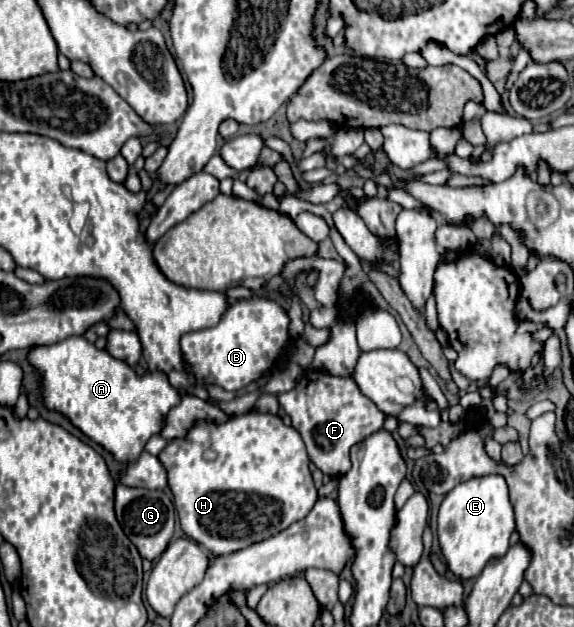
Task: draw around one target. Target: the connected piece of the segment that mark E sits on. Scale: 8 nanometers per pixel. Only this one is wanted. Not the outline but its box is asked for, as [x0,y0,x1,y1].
[438,474,516,578]

